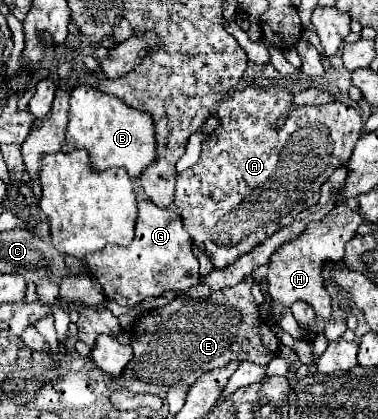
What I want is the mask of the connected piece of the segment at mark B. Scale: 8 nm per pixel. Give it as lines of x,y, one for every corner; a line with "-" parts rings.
77,86
71,92
71,110
69,110
69,126
65,134
63,152
71,152
77,148
85,148
91,156
91,168
97,172
109,168
125,168
129,176
135,180
141,172
151,166
157,158
157,142
155,142
155,126
153,118
147,112
139,112
129,108
119,98
93,90
91,86

